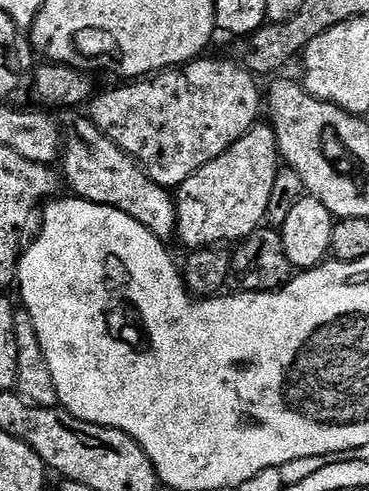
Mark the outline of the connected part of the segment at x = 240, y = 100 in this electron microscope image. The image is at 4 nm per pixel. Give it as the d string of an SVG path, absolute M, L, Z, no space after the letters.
M200 58L192 60L190 64L172 68L166 72L160 72L152 75L150 78L143 78L138 82L128 83L126 86L115 86L119 88L111 88L108 92L101 93L100 96L98 93L89 104L89 109L91 108L91 112L89 111L89 119L99 127L101 134L108 136L125 154L133 157L133 159L139 163L140 168L146 172L148 178L168 190L178 189L180 184L184 184L197 170L201 170L201 166L205 166L205 162L213 162L213 158L225 154L225 150L229 150L229 146L233 146L233 142L237 142L250 128L255 127L257 121L260 119L261 88L259 92L258 86L255 85L255 83L257 83L256 77L234 59L231 59L232 61L207 59L208 58Z

